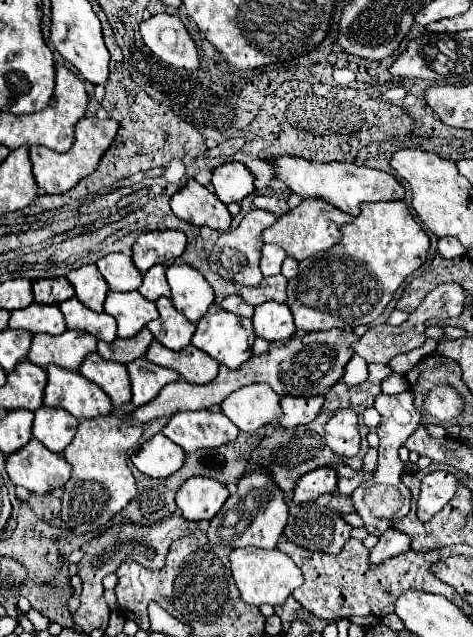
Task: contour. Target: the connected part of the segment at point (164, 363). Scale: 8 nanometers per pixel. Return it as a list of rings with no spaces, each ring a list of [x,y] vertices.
[[[153,341],[149,345],[147,359],[155,365],[177,371],[181,377],[185,377],[185,381],[197,383],[197,385],[213,381],[219,367],[219,363],[213,357],[209,357],[207,353],[203,353],[193,345],[187,345],[181,351],[171,351],[163,347],[159,341]]]

